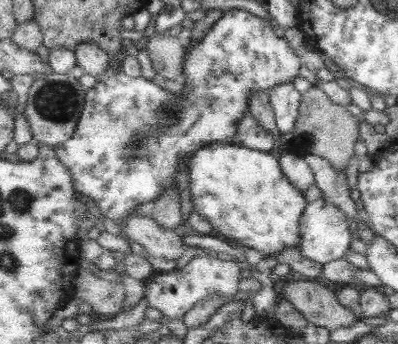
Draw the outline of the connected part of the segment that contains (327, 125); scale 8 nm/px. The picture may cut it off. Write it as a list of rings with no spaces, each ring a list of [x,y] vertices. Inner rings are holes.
[[[312,85],[302,94],[300,116],[296,123],[295,135],[310,137],[310,153],[328,159],[337,169],[345,169],[355,155],[359,139],[359,119],[346,106],[334,103],[317,86]]]

